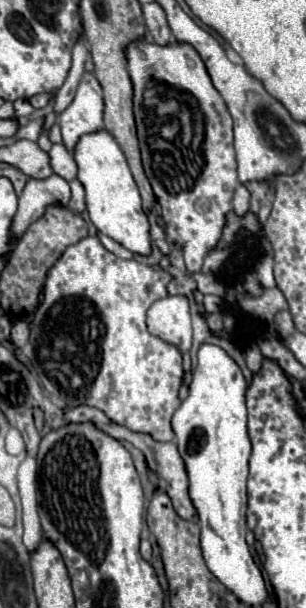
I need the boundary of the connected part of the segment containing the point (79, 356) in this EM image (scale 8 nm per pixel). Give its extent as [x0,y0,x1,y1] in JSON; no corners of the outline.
[30,237,182,441]

